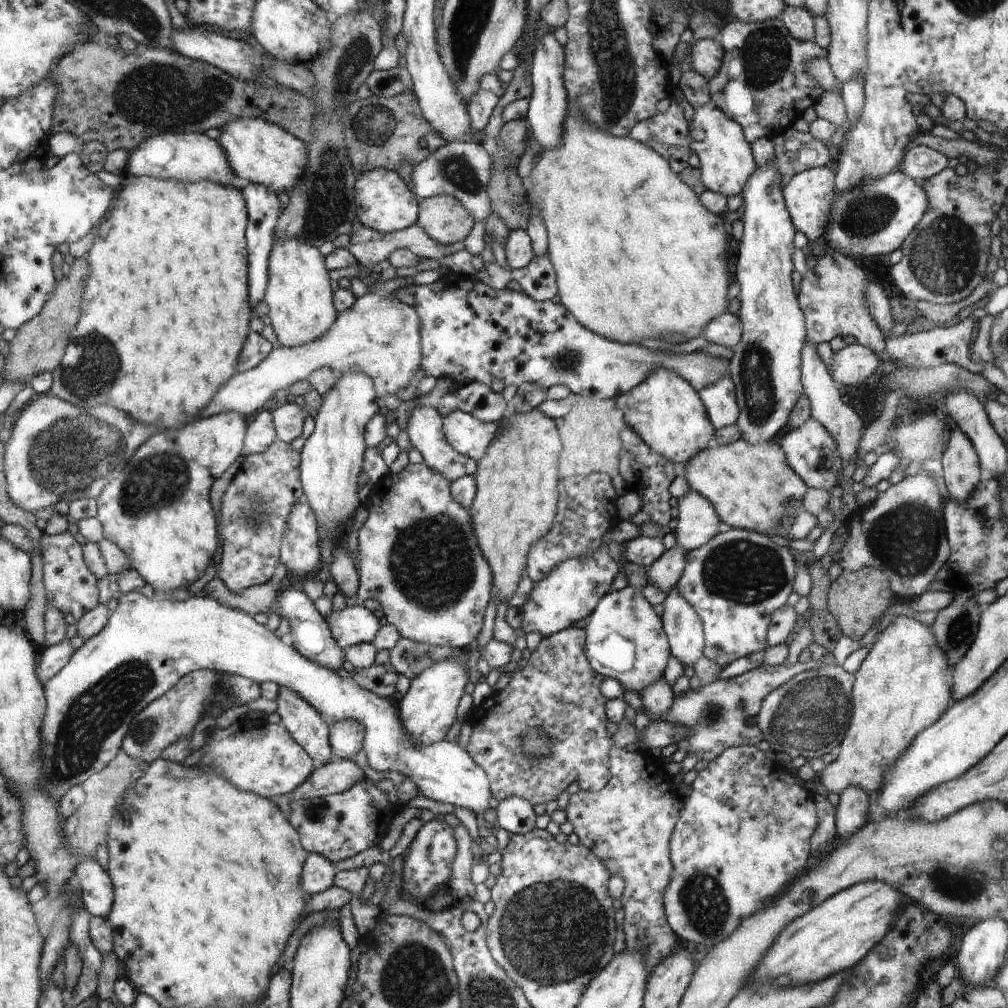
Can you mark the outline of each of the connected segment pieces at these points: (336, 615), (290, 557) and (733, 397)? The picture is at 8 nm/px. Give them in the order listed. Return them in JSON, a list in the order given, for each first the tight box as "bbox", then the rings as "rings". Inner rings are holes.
[{"bbox":[325,603,381,650],"rings":[[[358,603],[332,611],[325,620],[332,638],[344,650],[362,643],[373,643],[381,627],[378,618]]]},{"bbox":[280,499,322,574],"rings":[[[301,499],[288,518],[288,530],[284,530],[283,544],[280,545],[281,561],[292,570],[292,574],[318,573],[322,568],[318,524],[316,514],[308,506],[308,501]]]},{"bbox":[700,374,739,431],"rings":[[[729,374],[722,376],[718,382],[702,388],[700,398],[703,398],[704,406],[707,406],[708,414],[711,421],[715,423],[717,431],[737,424],[739,418],[738,396],[735,394],[735,382],[732,382]]]}]

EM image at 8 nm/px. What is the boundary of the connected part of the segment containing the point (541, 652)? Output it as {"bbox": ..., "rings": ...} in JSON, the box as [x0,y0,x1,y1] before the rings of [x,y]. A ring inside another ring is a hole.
{"bbox":[463,625,611,806],"rings":[[[575,625],[552,636],[541,638],[536,650],[531,652],[527,665],[514,674],[502,690],[493,690],[482,704],[484,716],[472,722],[472,734],[468,744],[463,746],[475,762],[487,772],[491,779],[492,796],[499,802],[518,796],[532,806],[558,800],[558,796],[573,782],[578,782],[582,790],[599,791],[611,780],[611,748],[606,728],[607,699],[600,692],[604,676],[598,674],[587,658],[587,635],[584,628]],[[531,728],[541,728],[548,733],[550,754],[536,758],[526,754],[522,738]]]}

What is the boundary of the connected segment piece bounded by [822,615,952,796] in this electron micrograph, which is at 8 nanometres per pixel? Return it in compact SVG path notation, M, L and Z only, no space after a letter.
M897 615L876 641L856 672L855 717L836 760L822 771L822 784L840 796L848 786L872 794L884 784L884 774L912 746L916 736L938 722L950 708L948 662L932 636L931 627L914 616Z

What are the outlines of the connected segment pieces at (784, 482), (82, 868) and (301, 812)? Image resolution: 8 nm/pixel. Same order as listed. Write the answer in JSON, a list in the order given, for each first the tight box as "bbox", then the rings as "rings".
[{"bbox":[681,438,808,537],"rings":[[[742,438],[726,446],[714,444],[714,448],[706,448],[696,454],[681,473],[685,475],[690,488],[700,492],[714,506],[714,510],[722,522],[739,529],[752,530],[752,532],[772,533],[777,537],[782,537],[784,534],[780,527],[782,517],[793,518],[802,509],[800,498],[808,490],[807,484],[800,480],[799,475],[787,462],[787,454],[777,438],[760,442],[760,444],[752,444]]]},{"bbox":[76,857,116,918],"rings":[[[85,857],[76,872],[76,883],[84,888],[87,909],[92,916],[110,918],[116,902],[116,886],[109,871],[97,859]]]},{"bbox":[287,779,399,864],"rings":[[[362,779],[346,792],[291,801],[287,819],[298,832],[306,852],[320,854],[335,864],[372,846],[379,846],[399,809],[390,802],[386,791]]]}]

